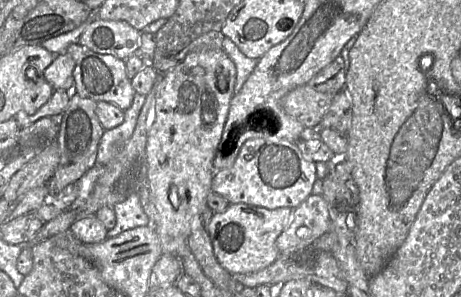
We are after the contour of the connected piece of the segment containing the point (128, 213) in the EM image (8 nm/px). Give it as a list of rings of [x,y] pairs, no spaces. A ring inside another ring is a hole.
[[[137,192],[132,193],[124,201],[118,202],[113,206],[116,222],[113,228],[108,230],[107,238],[117,236],[123,231],[146,226],[149,218],[143,211],[140,198]]]

